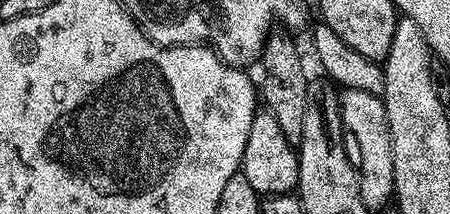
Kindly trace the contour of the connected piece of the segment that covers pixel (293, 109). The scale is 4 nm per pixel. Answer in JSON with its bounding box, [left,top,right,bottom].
[259,35,311,146]

